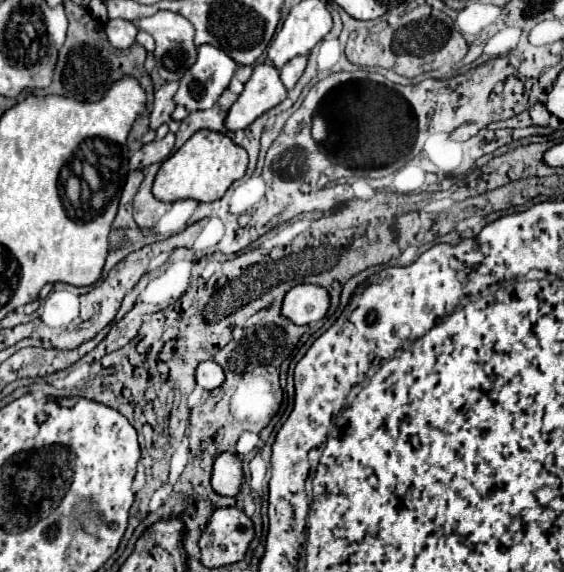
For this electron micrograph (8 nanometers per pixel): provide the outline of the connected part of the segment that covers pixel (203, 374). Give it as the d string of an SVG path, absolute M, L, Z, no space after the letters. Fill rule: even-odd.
M205 361L205 363L199 363L197 371L195 371L195 383L201 387L201 389L215 389L223 383L225 375L223 375L223 369L215 363L215 361Z

